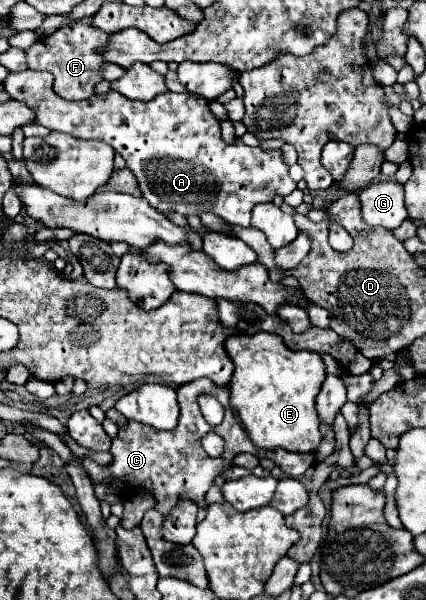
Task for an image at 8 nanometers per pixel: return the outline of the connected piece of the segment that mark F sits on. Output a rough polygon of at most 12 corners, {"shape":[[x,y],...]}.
{"shape":[[82,21],[38,39],[28,67],[50,71],[62,99],[104,79],[110,35]]}

